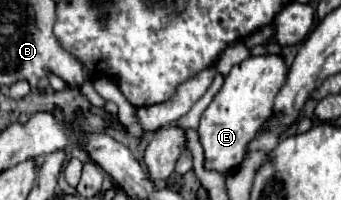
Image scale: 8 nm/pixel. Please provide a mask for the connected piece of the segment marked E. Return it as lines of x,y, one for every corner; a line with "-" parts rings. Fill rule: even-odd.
282,54
250,56
232,68
220,92
204,110
198,126
200,142
204,144
206,154
206,168
228,172
244,162
244,158
248,156
250,142
256,138
264,122
268,122
274,114
274,98
284,86
286,74
288,64

